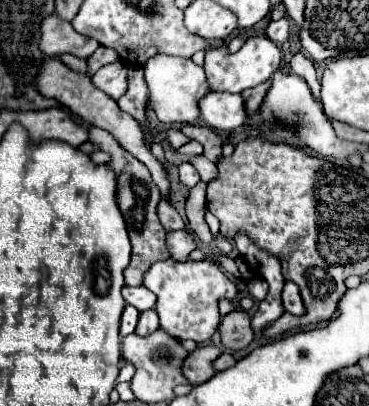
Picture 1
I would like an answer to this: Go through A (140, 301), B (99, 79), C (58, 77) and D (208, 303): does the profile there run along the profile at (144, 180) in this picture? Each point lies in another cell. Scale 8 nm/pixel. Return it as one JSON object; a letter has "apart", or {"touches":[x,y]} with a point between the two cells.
{"A":{"touches":[133,285]},"B":"apart","C":{"touches":[122,148]},"D":{"touches":[151,265]}}

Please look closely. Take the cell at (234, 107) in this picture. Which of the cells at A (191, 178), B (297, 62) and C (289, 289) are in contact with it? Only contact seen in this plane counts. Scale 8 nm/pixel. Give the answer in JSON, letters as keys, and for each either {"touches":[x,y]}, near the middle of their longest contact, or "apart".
{"A":"apart","B":"apart","C":"apart"}

